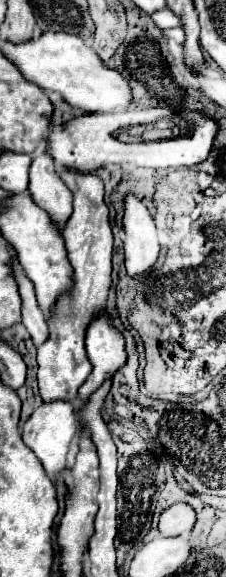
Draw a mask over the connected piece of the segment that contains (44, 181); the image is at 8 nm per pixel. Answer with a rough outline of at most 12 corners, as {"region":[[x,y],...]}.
{"region":[[50,155],[32,161],[28,189],[58,233],[72,211],[72,191]]}

